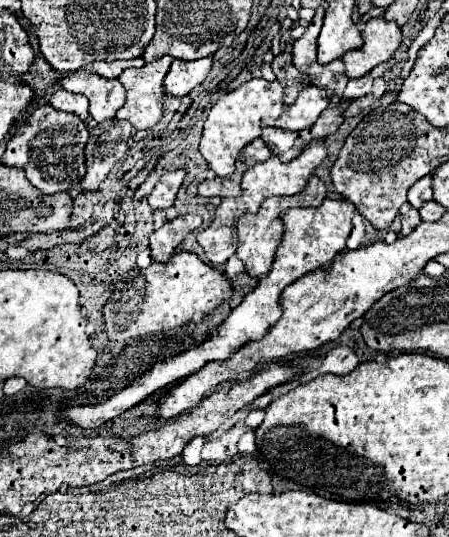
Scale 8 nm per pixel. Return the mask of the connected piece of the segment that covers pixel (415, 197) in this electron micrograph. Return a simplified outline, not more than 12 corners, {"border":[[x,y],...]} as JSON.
{"border":[[427,174],[409,188],[411,206],[421,208],[433,198],[431,180]]}

